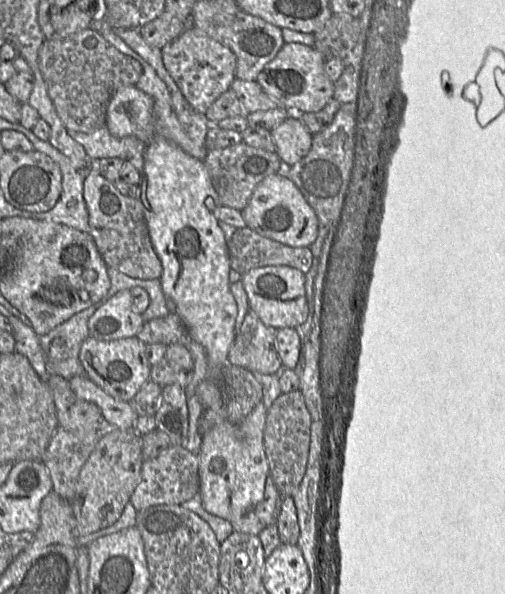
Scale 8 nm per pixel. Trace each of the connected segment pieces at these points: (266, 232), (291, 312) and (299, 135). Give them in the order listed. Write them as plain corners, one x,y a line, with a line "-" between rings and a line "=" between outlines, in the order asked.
282,171
264,178
241,211
246,226
261,236
292,247
310,247
318,235
318,218
299,188
=
270,265
249,270
242,276
249,307
260,320
273,328
295,328
303,324
309,314
305,293
305,274
286,265
=
287,117
271,134
284,167
291,167
311,149
313,134
299,118

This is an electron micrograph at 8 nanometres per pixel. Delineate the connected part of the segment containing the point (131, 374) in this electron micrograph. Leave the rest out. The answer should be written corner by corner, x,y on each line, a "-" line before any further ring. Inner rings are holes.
93,336
86,338
80,349
79,360
86,375
112,397
131,401
150,379
151,365
146,354
146,344
134,337
103,341

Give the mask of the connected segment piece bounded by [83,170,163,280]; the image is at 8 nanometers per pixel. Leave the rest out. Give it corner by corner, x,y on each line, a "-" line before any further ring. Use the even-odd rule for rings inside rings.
91,170
84,181
83,196
89,216
89,234
108,268
138,279
158,279
163,266
149,234
140,199
123,195
115,184
103,177
98,170

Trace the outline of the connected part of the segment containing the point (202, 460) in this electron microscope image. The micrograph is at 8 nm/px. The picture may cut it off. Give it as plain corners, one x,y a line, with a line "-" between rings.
258,403
239,423
223,421
202,436
198,453
199,493
204,509
225,520
239,520
263,500
269,464
263,444
267,409

